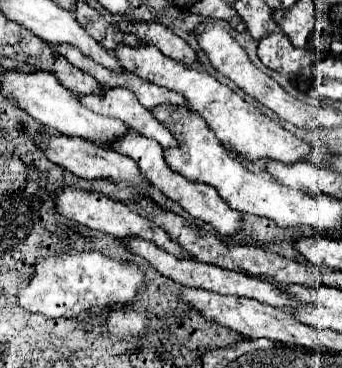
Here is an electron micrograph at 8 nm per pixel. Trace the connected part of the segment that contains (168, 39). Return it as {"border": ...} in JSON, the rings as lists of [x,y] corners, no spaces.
{"border":[[[133,23],[129,29],[133,29],[133,33],[149,45],[155,45],[163,55],[193,67],[195,61],[199,61],[197,53],[193,47],[189,47],[187,41],[183,41],[179,35],[175,35],[171,29],[159,25],[159,23]]]}

